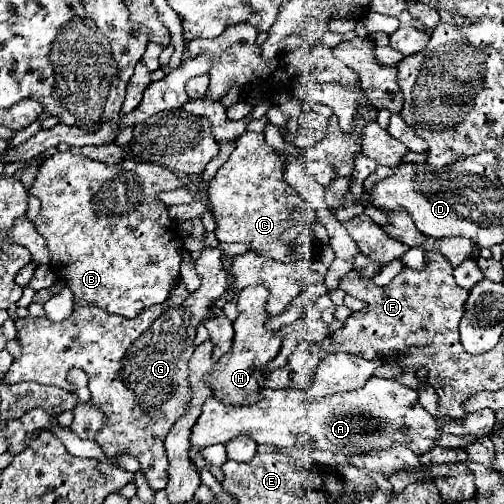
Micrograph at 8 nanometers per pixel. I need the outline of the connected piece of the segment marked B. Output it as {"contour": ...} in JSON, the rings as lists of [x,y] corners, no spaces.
{"contour":[[[56,151],[54,155],[50,155],[48,159],[44,159],[44,163],[40,165],[40,173],[30,189],[32,195],[36,195],[42,201],[40,213],[34,219],[34,225],[38,229],[38,233],[46,239],[46,247],[50,251],[50,263],[54,273],[58,273],[58,277],[62,277],[62,281],[68,285],[68,289],[74,293],[74,299],[78,305],[88,305],[88,303],[96,303],[100,309],[132,319],[136,317],[142,309],[152,307],[156,303],[162,303],[168,299],[172,283],[176,283],[176,279],[180,279],[180,237],[182,231],[176,229],[176,223],[170,219],[168,215],[168,207],[158,199],[160,191],[168,191],[168,189],[176,189],[182,187],[182,181],[166,167],[154,165],[154,163],[144,163],[144,161],[134,161],[134,159],[124,159],[120,165],[104,165],[98,161],[92,161],[88,157],[80,157],[80,155],[72,155],[70,151]]]}

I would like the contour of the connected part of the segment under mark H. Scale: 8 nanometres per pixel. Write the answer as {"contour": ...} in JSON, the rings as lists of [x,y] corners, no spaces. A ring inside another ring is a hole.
{"contour":[[[262,285],[256,287],[246,287],[238,293],[236,305],[240,309],[240,315],[234,321],[234,339],[232,347],[220,361],[212,365],[212,371],[208,373],[208,385],[214,391],[214,397],[218,401],[226,401],[226,405],[252,405],[254,401],[260,399],[262,391],[262,379],[266,373],[262,373],[262,367],[270,363],[278,351],[282,337],[278,337],[276,331],[266,329],[266,299],[268,299],[268,289]]]}

